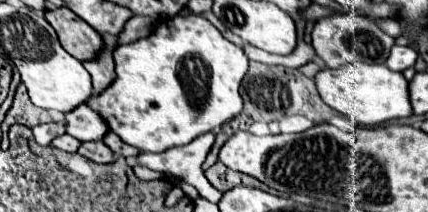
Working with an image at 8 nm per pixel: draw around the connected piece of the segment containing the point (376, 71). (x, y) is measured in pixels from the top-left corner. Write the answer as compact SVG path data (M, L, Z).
M350 63L340 69L322 69L314 81L322 101L334 111L346 115L354 125L378 125L412 115L408 81L402 73L390 71L386 65Z

